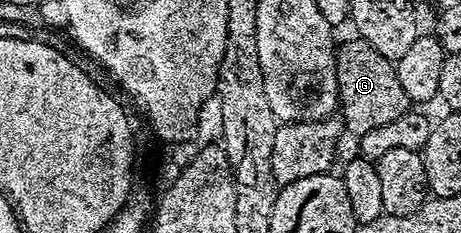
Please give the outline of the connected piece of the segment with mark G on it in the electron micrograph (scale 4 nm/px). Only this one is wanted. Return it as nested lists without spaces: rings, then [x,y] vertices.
[[[359,37],[351,38],[352,39],[346,40],[345,43],[343,40],[336,49],[336,72],[338,73],[338,89],[340,90],[340,94],[338,96],[338,111],[342,116],[343,130],[347,132],[347,134],[349,131],[353,137],[359,137],[361,135],[365,135],[366,133],[370,133],[370,129],[378,129],[378,125],[390,125],[390,121],[398,121],[398,117],[402,117],[409,111],[410,100],[406,97],[406,89],[402,89],[402,81],[398,81],[398,73],[396,72],[395,62],[391,59],[387,59],[386,57],[382,57],[382,53],[378,53],[378,49],[371,47],[365,39],[361,39]]]

